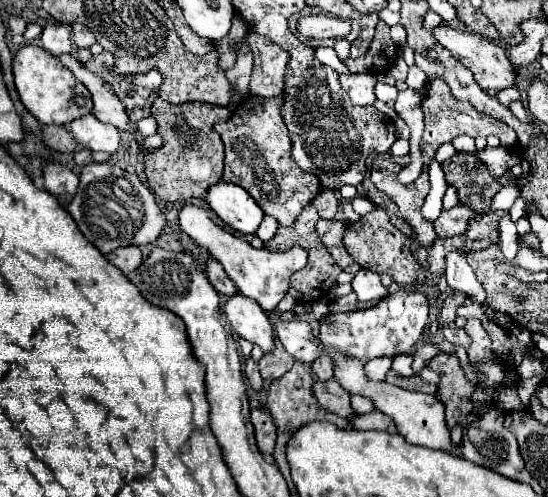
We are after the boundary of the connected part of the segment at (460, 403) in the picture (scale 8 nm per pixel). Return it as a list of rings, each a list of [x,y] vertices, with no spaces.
[[[439,353],[429,367],[441,377],[437,397],[445,405],[445,421],[449,429],[455,425],[467,427],[477,417],[487,413],[487,405],[477,405],[471,401],[475,385],[471,385],[471,381],[465,377],[457,355]]]

